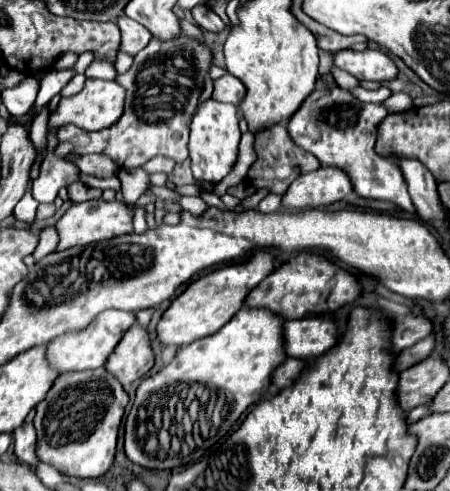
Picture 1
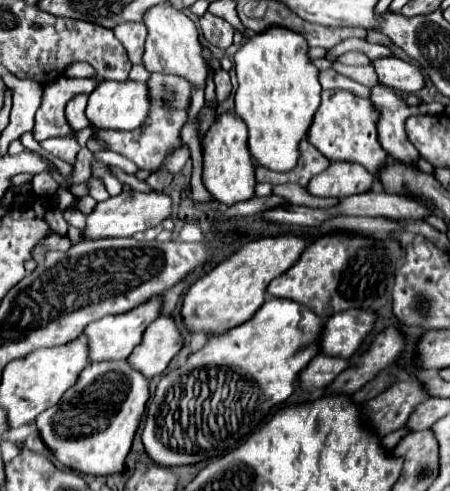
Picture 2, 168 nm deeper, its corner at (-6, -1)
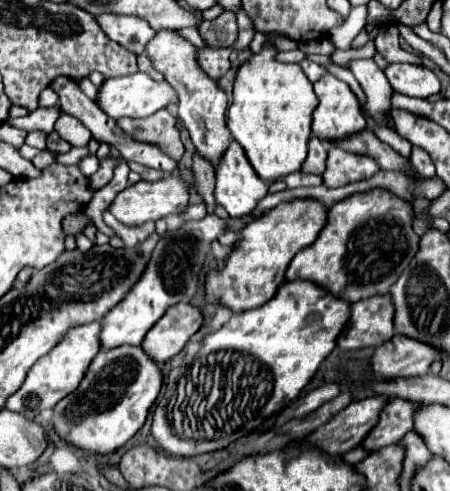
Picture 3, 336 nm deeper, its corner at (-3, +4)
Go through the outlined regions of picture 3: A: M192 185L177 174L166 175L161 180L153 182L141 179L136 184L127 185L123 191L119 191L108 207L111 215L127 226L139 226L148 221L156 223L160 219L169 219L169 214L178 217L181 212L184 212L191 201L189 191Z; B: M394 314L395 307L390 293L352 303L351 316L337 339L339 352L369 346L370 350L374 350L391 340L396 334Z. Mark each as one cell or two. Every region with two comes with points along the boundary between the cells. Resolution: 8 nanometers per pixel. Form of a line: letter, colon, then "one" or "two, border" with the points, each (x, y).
A: one
B: one

